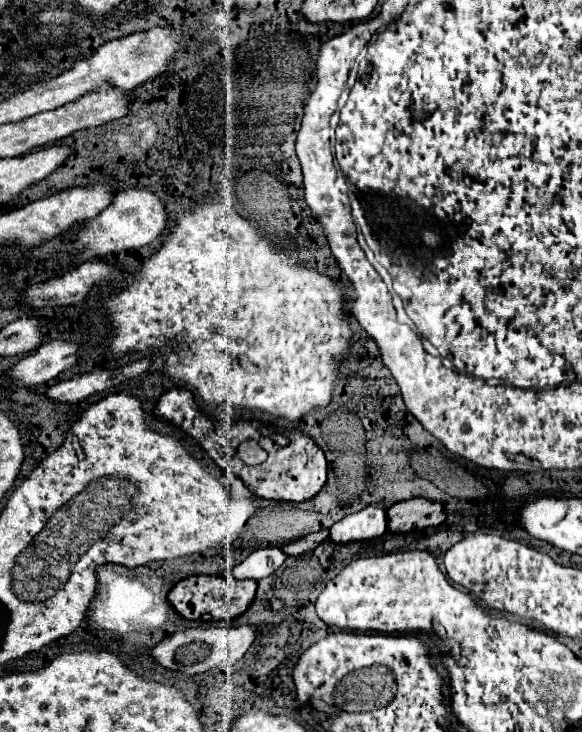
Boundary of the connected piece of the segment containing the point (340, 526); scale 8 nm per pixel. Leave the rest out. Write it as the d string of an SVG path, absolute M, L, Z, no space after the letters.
M367 506L361 512L349 514L329 528L329 540L337 544L369 540L387 532L387 512L379 506Z

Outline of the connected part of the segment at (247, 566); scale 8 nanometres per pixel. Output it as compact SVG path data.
M277 546L259 548L259 550L251 552L241 564L237 564L231 570L231 576L237 580L247 580L247 578L261 580L261 578L273 574L285 560L287 560L287 554Z

